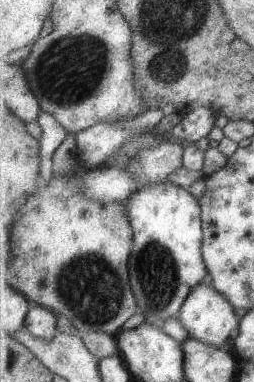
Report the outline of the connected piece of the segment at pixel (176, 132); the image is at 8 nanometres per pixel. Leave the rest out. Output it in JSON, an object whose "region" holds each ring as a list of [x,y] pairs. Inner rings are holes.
{"region":[[[197,107],[182,116],[182,119],[168,132],[175,138],[194,143],[207,136],[214,127],[218,115],[211,107]]]}

